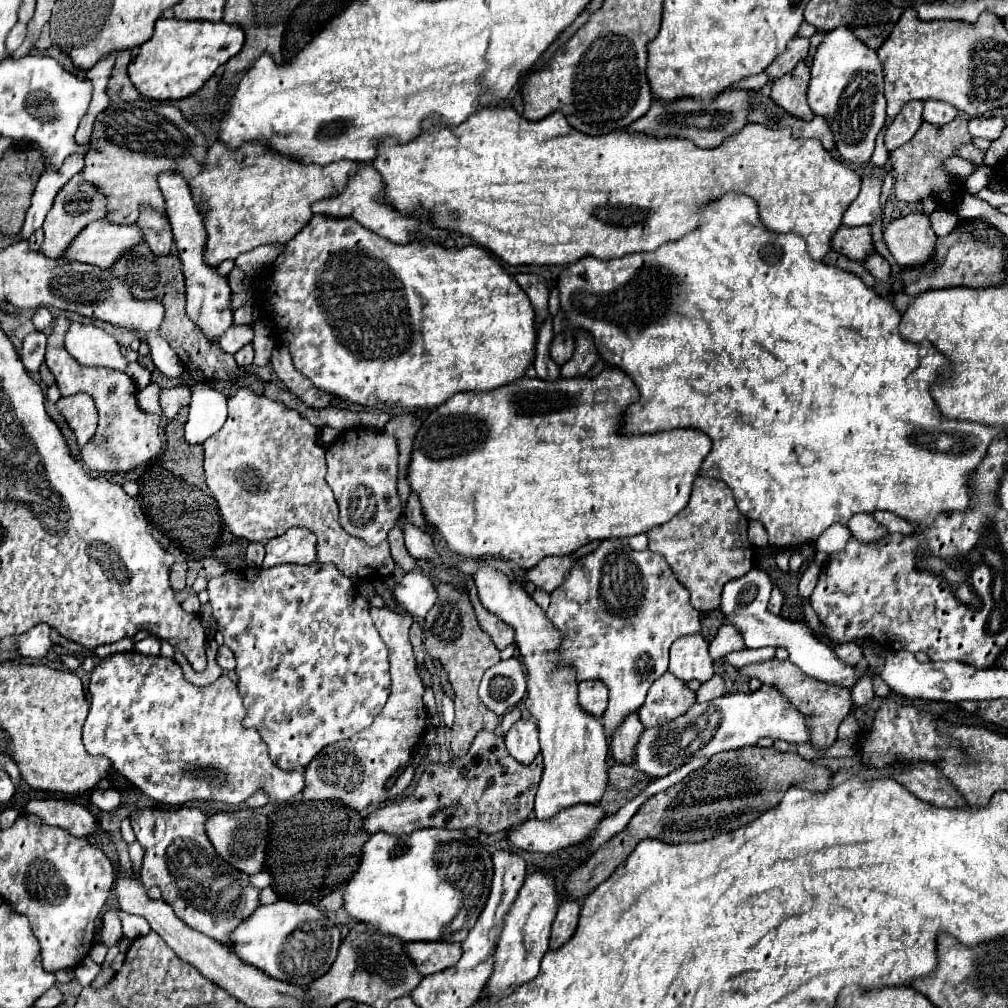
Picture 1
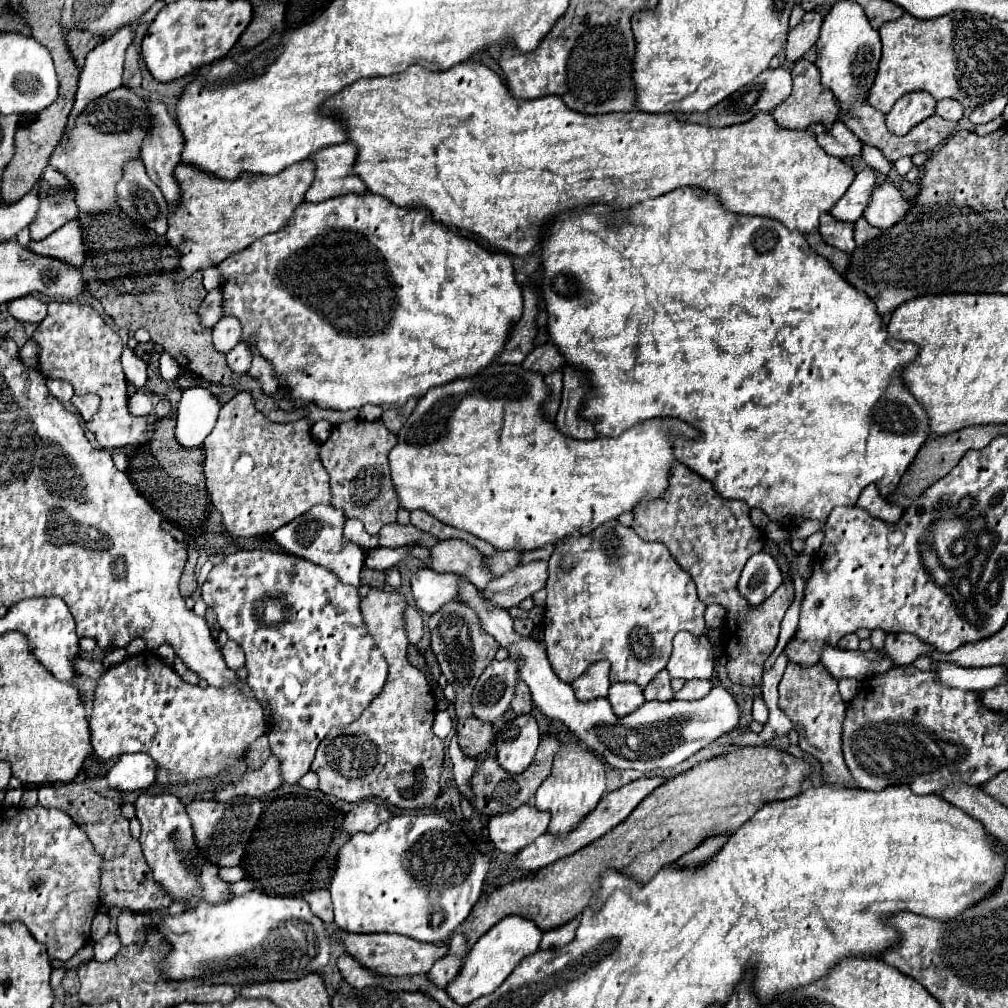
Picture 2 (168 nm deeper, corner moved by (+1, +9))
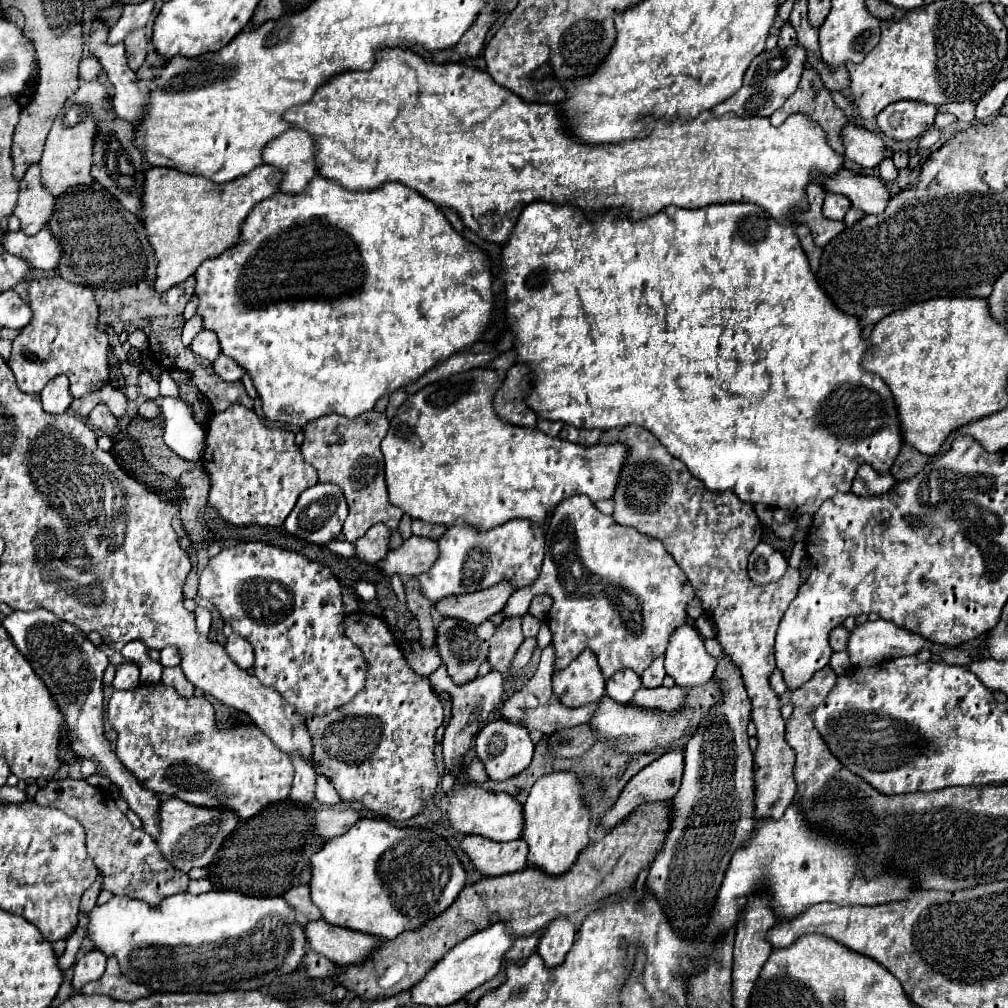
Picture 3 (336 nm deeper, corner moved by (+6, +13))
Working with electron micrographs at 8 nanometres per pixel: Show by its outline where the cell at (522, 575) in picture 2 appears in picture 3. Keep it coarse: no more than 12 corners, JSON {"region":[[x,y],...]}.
{"region":[[508,582],[444,598],[444,618],[480,624],[500,612],[514,590]]}

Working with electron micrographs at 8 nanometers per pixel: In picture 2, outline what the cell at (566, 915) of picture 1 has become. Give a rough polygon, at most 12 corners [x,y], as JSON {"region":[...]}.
{"region":[[579,916],[547,930],[541,948],[561,948],[575,938]]}

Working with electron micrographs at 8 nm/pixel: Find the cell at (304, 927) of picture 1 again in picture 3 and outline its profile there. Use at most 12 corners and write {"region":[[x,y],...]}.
{"region":[[112,896],[86,934],[152,992],[260,990],[308,952],[284,898]]}

